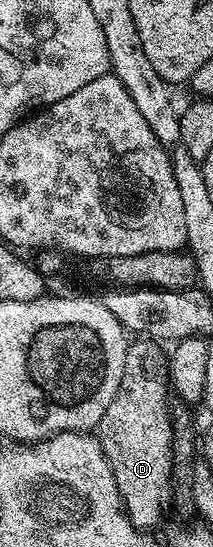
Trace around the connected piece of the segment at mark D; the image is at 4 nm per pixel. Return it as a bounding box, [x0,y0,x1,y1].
[98,340,172,531]

